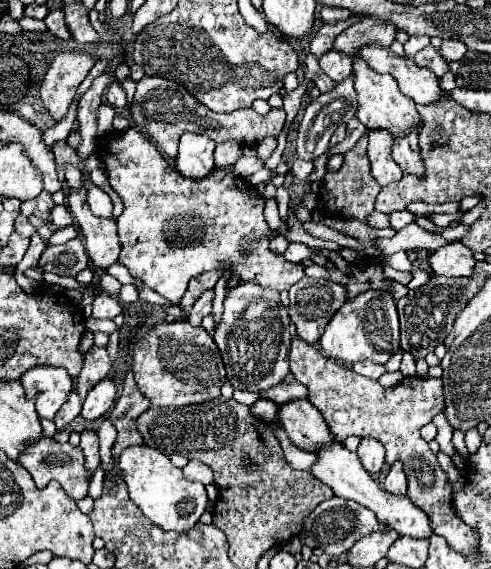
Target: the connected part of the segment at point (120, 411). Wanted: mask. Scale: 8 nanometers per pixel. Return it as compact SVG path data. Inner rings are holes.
M128 372L126 380L124 380L124 390L122 396L118 398L116 406L110 412L110 422L116 426L118 430L118 438L116 444L112 448L114 458L118 458L118 454L128 448L130 444L144 444L138 428L136 428L136 418L148 410L150 402L142 396L142 392L138 390L136 382L134 382L134 374Z

